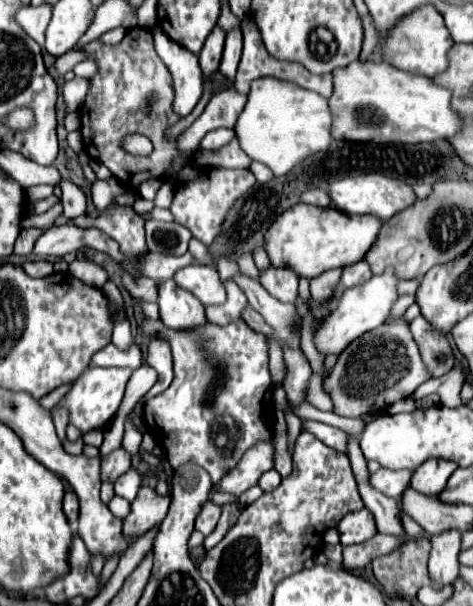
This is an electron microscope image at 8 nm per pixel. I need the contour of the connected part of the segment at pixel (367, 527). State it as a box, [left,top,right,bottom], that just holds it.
[338,507,376,545]

